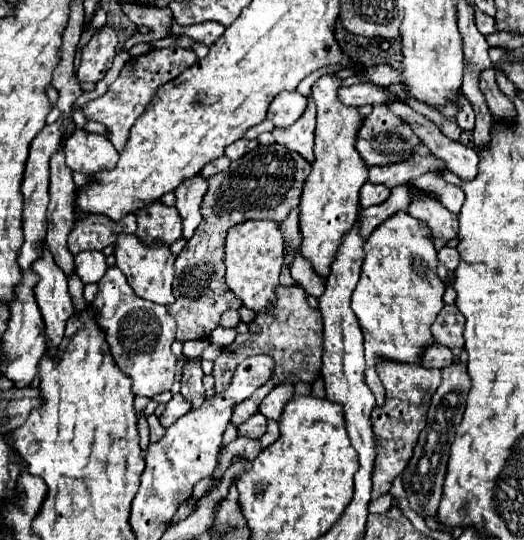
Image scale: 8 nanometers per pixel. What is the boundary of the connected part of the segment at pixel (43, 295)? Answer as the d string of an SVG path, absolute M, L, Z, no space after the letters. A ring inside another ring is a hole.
M42 245L40 257L32 263L32 271L40 277L34 293L44 315L48 343L52 343L52 347L58 347L64 335L64 325L74 311L68 293L68 277L56 265L52 253L48 251L48 245Z

